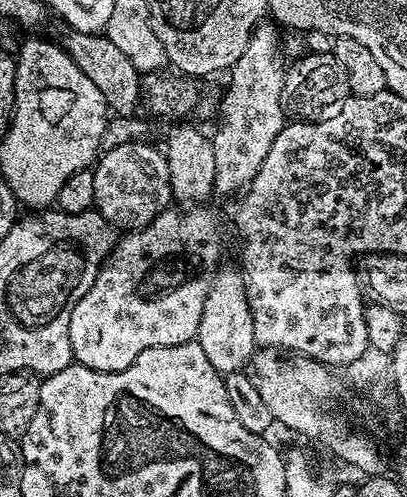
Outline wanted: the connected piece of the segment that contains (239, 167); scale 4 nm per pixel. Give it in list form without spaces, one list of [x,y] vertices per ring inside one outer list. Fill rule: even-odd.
[[[268,22],[258,23],[254,27],[248,40],[244,55],[232,66],[229,86],[221,102],[221,126],[219,133],[213,134],[211,141],[215,152],[215,180],[214,191],[220,196],[227,196],[238,191],[244,191],[253,178],[258,174],[275,138],[280,134],[287,122],[284,109],[285,75],[287,68],[279,56],[279,44],[276,30]]]

